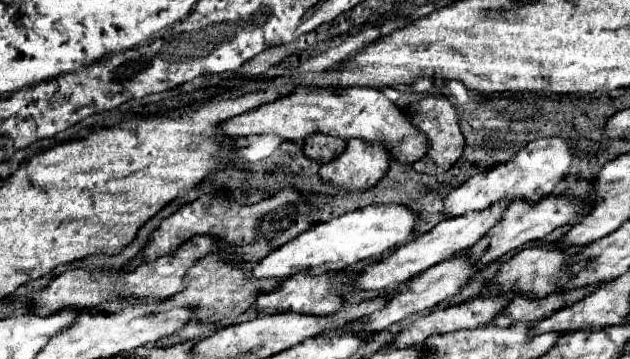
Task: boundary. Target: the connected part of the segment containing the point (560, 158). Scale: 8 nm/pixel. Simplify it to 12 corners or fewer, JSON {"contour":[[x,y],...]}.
{"contour":[[560,137],[536,139],[510,161],[470,177],[444,199],[460,217],[500,201],[536,203],[574,155]]}

